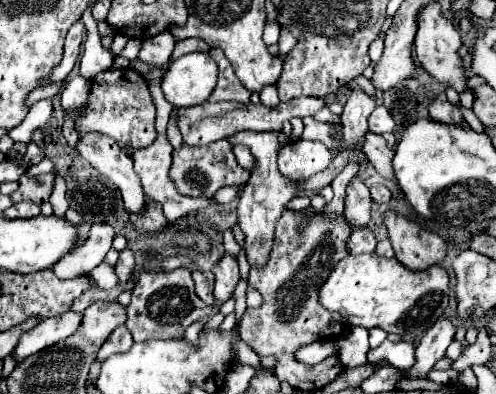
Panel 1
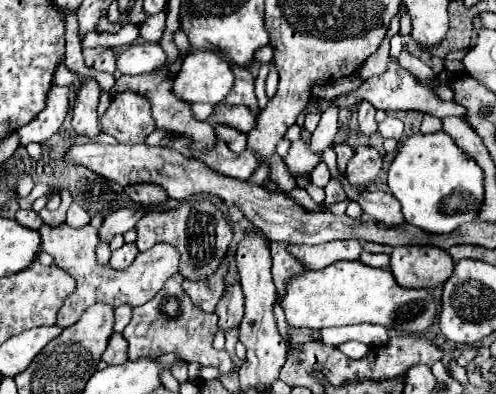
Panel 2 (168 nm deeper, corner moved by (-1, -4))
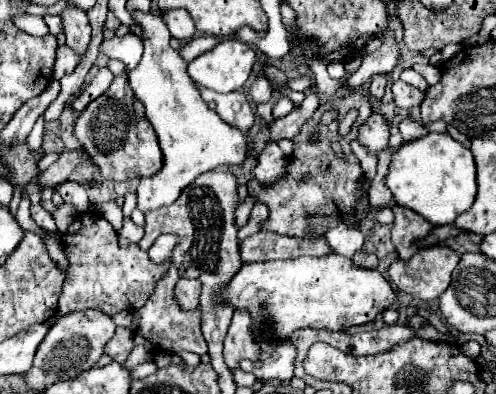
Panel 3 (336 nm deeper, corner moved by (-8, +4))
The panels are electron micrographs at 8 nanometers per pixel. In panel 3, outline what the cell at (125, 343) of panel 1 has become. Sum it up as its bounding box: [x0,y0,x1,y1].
[104,328,134,364]

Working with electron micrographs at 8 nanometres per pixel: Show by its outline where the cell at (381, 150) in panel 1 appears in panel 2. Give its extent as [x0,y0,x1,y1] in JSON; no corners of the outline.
[357,102,377,136]

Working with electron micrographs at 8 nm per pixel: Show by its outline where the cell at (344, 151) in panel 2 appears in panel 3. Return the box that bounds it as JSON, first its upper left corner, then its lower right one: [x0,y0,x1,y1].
[350,140,377,180]

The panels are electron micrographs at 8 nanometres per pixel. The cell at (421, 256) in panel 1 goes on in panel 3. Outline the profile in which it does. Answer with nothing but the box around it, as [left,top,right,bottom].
[388,246,458,300]

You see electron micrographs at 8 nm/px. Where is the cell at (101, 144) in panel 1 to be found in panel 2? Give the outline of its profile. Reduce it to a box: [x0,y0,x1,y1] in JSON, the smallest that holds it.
[71,76,101,138]

